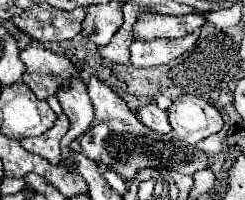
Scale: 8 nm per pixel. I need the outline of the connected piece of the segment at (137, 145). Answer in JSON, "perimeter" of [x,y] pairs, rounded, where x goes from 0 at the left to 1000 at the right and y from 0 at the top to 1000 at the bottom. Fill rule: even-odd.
{"perimeter":[[[371,385],[355,405],[355,465],[371,485],[380,545],[388,545],[388,595],[363,655],[347,655],[314,715],[331,735],[331,765],[380,805],[420,805],[445,825],[445,845],[478,855],[510,905],[535,905],[543,875],[576,835],[633,835],[633,845],[714,845],[722,865],[747,875],[796,875],[829,835],[853,835],[853,785],[812,755],[804,735],[747,715],[722,685],[698,675],[649,675],[592,635],[543,555],[510,525],[510,505],[461,465],[453,435],[437,435],[420,405],[396,385]]]}

